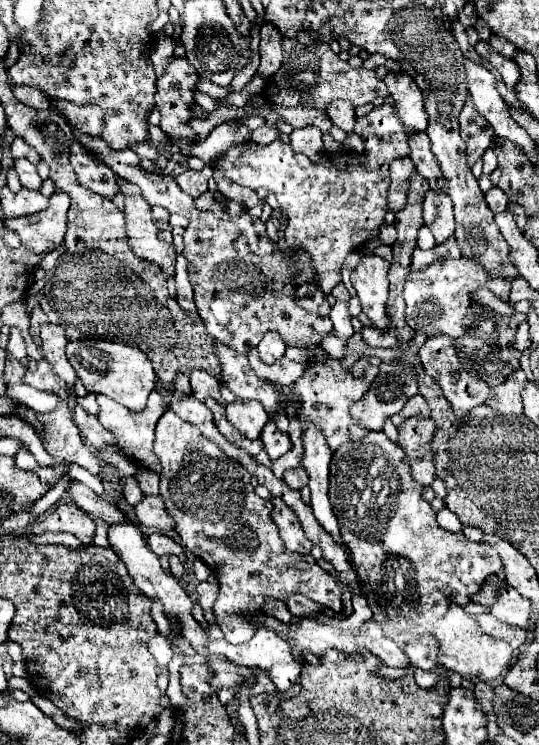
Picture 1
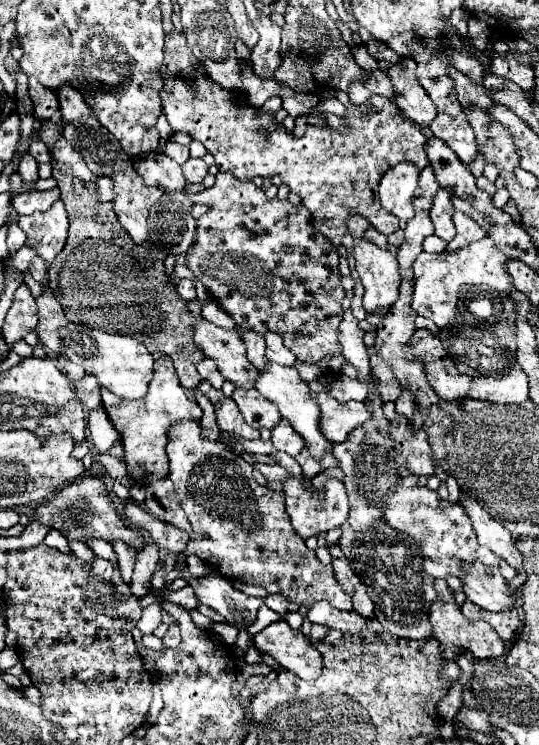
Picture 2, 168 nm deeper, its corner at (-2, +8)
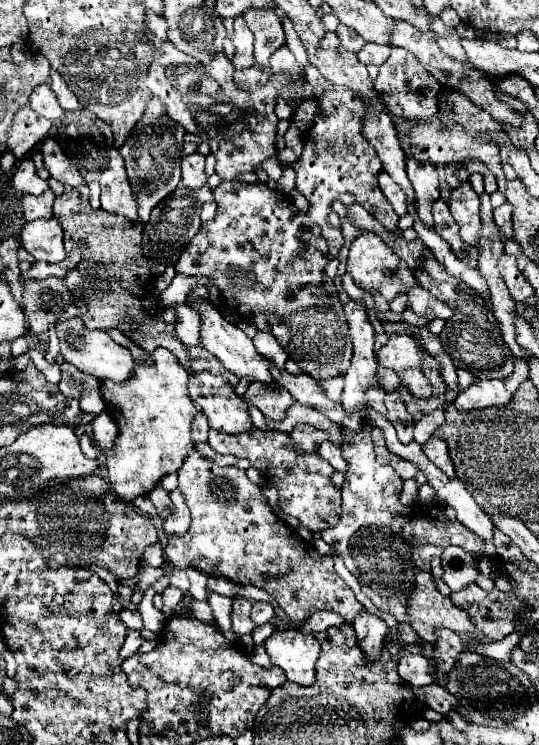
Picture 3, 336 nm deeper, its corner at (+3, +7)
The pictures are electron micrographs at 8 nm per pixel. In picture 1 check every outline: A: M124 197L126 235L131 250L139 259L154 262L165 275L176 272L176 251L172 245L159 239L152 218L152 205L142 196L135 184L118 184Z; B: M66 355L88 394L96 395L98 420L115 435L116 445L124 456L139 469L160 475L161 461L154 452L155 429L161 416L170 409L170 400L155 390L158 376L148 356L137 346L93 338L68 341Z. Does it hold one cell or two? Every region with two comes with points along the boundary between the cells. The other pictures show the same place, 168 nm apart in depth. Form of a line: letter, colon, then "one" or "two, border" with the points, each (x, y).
A: one
B: two, border (154, 388), (148, 394), (144, 406), (139, 410), (130, 409), (104, 394), (96, 395)

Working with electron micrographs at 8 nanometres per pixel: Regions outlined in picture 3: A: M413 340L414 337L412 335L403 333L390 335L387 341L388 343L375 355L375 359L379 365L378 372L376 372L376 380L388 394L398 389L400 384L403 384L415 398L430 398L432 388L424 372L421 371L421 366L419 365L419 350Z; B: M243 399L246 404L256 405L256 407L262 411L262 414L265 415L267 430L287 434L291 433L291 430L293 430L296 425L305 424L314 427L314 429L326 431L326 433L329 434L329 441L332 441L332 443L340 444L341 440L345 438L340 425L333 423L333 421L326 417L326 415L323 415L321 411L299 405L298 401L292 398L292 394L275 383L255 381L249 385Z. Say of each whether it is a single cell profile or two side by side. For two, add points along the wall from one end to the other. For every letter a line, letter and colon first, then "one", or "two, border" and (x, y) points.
A: two, border (379, 368), (383, 367), (392, 371), (401, 383)
B: two, border (295, 401), (280, 418), (265, 418)

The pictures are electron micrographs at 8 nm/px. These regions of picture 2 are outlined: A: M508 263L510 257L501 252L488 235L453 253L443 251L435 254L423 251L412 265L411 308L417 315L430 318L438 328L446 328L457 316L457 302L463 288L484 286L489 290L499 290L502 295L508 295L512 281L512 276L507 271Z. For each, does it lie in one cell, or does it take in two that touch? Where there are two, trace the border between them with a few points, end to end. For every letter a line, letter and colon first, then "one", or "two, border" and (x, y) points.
A: one

